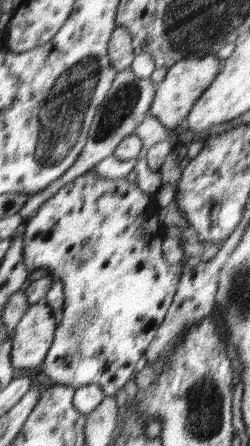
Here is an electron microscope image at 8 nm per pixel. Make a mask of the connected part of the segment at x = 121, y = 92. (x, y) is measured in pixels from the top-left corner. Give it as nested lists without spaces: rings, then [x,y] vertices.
[[[131,66],[130,68],[126,68],[126,70],[117,71],[112,81],[112,86],[110,86],[110,90],[108,90],[107,95],[103,99],[100,115],[91,122],[87,141],[76,162],[72,166],[69,166],[68,170],[62,173],[62,176],[59,176],[44,190],[29,196],[28,200],[25,200],[24,206],[20,208],[18,215],[22,218],[32,217],[34,211],[38,210],[59,188],[72,182],[72,180],[83,175],[86,171],[90,171],[103,158],[112,155],[118,143],[127,136],[130,136],[134,132],[134,129],[144,120],[144,117],[149,114],[156,91],[157,87],[152,83],[150,77],[137,78],[137,76],[134,76]]]

